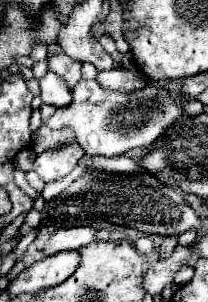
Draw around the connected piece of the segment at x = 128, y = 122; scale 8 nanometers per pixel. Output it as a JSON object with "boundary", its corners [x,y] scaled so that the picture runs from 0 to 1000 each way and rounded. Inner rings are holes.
{"boundary":[[[389,262],[351,295],[351,348],[332,348],[332,361],[274,361],[216,407],[245,427],[341,421],[418,513],[553,520],[639,487],[726,480],[813,421],[813,407],[861,387],[861,334],[841,334],[832,308],[803,295],[707,281],[630,308],[524,308],[457,262]]]}

